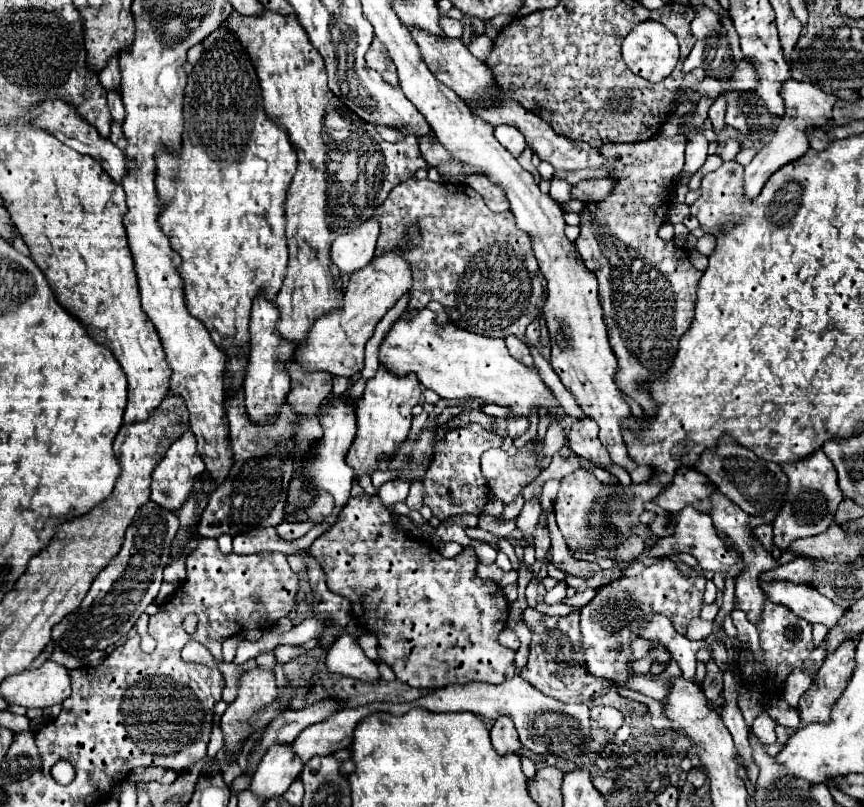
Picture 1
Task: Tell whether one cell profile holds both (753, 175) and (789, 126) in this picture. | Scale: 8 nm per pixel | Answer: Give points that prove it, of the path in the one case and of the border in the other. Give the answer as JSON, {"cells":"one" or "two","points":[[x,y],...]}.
{"cells":"one","points":[[776,155]]}

